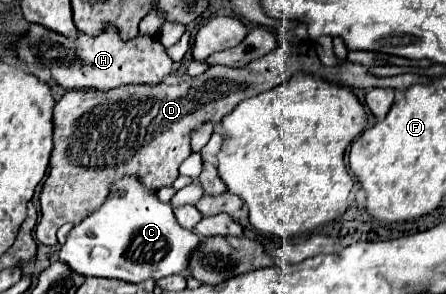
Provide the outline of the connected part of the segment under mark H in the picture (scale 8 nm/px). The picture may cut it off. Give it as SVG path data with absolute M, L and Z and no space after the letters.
M29 27L27 35L17 43L17 55L27 65L31 73L35 71L49 71L49 75L67 89L101 89L109 91L119 85L129 83L161 83L163 77L171 73L173 61L165 55L165 47L153 37L135 37L129 43L121 43L117 39L117 31L113 33L111 27L105 35L89 37L79 35L75 41L45 31L43 27Z

